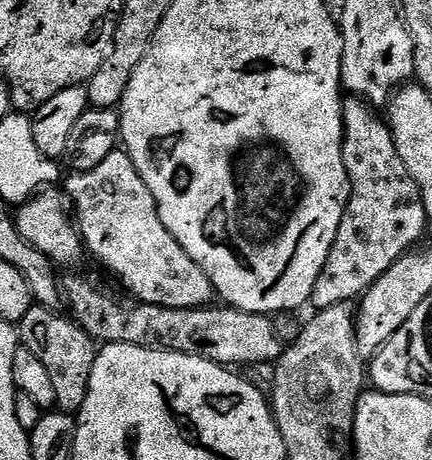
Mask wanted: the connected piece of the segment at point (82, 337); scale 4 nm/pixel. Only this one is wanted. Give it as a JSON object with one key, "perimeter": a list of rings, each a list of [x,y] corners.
{"perimeter":[[[34,307],[23,315],[19,322],[20,344],[43,365],[51,379],[56,408],[62,413],[75,415],[81,410],[87,395],[89,376],[93,360],[97,357],[98,346],[93,338],[81,330],[81,326],[68,316],[59,317],[47,307]]]}

